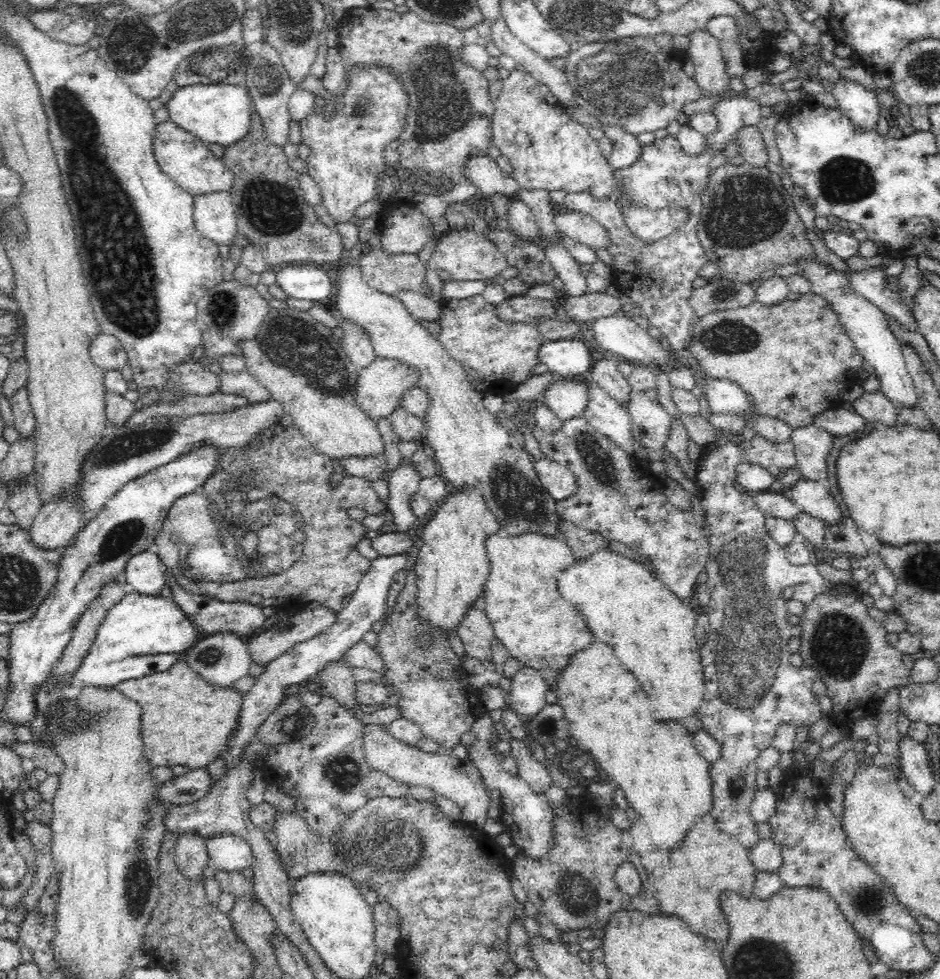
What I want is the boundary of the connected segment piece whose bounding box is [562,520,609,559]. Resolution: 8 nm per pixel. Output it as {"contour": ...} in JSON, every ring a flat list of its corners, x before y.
{"contour":[[567,520,562,522,562,533,565,542,578,559,588,558,598,550,609,548,608,541,603,536]]}

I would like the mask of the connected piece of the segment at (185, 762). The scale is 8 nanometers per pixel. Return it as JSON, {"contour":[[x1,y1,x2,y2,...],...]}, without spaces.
{"contour":[[185,660,176,662,166,672,120,682,118,688,142,706,140,722,144,756,148,756,147,759,156,767,180,765,198,769,214,763,228,750,230,738,238,730,246,698,233,685,208,683]]}

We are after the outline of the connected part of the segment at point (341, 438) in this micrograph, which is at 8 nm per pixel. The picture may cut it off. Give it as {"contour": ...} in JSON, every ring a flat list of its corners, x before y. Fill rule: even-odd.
{"contour":[[290,306,279,310,271,308,256,339,244,340,238,345,242,352,241,356,247,362,248,372,270,391,272,399,284,405,286,414,292,416,293,426,302,432,319,453,331,459,350,458,350,456,378,458,384,454,384,443,377,422,355,401,359,368,348,359,342,349,341,340,334,336,328,326,313,318,310,312,295,310]]}

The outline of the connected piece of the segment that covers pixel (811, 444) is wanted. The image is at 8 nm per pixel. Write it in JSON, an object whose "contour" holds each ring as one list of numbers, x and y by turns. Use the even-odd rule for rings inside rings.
{"contour":[[812,425,793,430,791,442,795,445,797,468,805,478,814,482,827,483,826,458,834,438,828,430]]}

